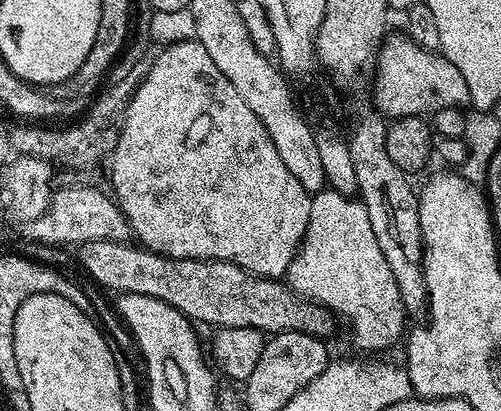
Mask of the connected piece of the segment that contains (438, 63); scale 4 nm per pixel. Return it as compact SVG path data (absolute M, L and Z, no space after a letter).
M390 34L377 50L377 65L371 80L371 99L377 110L394 120L408 115L429 117L435 111L452 107L464 108L470 97L463 73L459 73L440 50L428 51L408 34L400 34Z

